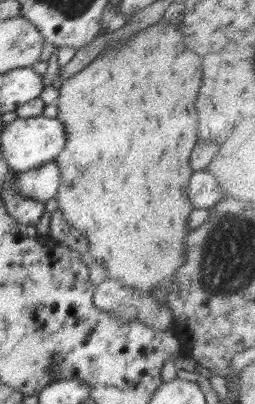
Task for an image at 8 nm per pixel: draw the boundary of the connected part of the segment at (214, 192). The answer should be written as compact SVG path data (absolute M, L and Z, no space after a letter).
M198 171L190 177L190 203L196 209L211 208L226 197L225 191L218 185L217 179L209 171Z

